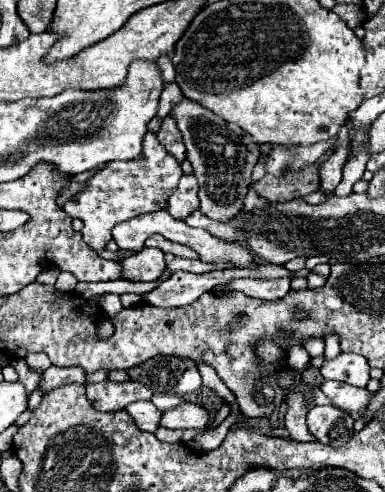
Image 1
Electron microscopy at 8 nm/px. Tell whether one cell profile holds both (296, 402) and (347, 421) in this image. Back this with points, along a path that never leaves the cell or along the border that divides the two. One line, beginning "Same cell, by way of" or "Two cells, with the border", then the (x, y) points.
Two cells, with the border (308, 405), (306, 423), (308, 429), (310, 430), (310, 433), (312, 433), (312, 435), (316, 437), (317, 442)

